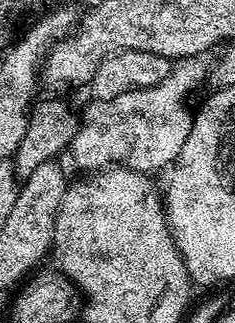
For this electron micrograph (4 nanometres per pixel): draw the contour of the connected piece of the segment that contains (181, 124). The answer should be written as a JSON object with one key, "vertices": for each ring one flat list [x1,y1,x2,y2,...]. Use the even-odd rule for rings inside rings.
{"vertices":[[192,57,178,60,172,66,169,77,152,87,133,89,129,93,121,93,121,97,112,99,95,99,84,111,81,111,79,128,69,148,69,156,80,167,80,172,94,173,112,165,127,167,131,171,156,173,170,168,181,153,181,145,185,145,185,137,189,137,192,108,187,108,187,98,209,79,209,63,203,57]]}

